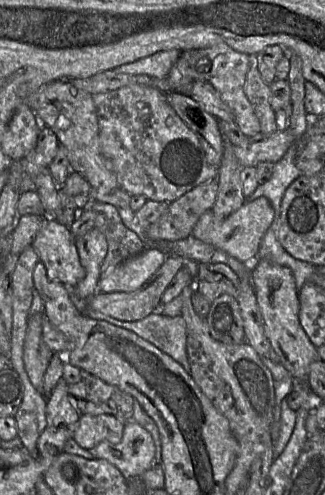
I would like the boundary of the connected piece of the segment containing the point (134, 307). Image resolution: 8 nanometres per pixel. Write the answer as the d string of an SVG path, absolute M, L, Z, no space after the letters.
M168 255L163 265L139 289L133 292L97 292L88 301L90 309L121 321L139 321L159 309L161 296L186 265L186 259Z

